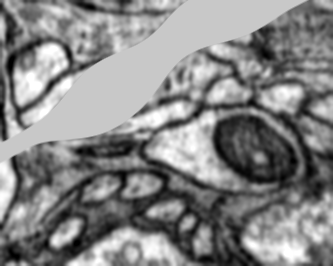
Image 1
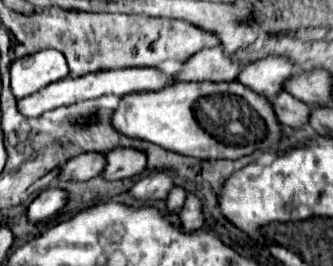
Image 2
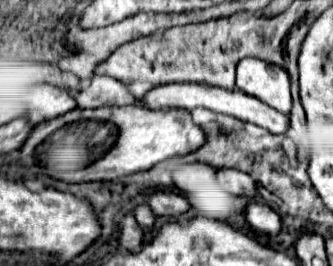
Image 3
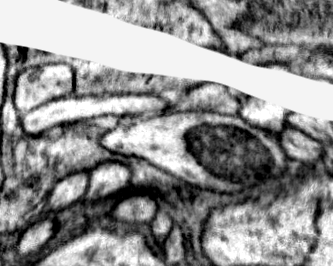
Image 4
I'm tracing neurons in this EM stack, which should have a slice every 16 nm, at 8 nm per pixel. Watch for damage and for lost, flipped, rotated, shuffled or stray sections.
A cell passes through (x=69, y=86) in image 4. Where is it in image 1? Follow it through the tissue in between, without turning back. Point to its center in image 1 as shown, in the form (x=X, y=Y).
(x=31, y=77)

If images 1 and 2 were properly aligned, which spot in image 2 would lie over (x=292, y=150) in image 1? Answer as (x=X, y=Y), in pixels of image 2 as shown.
(x=268, y=124)

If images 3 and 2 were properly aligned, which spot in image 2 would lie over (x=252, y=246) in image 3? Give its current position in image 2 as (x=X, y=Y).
(x=53, y=235)

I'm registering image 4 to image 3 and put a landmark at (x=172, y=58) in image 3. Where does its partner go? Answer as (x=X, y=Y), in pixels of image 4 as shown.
(x=153, y=21)

